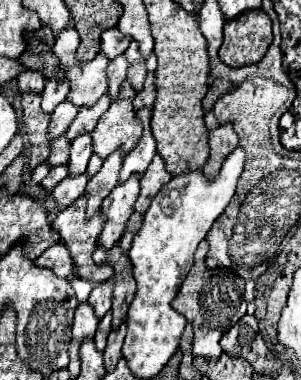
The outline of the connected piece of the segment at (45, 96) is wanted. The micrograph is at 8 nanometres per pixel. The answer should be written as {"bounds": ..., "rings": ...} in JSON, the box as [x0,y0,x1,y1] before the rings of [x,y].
{"bounds":[42,80,68,114],"rings":[[[46,80],[44,92],[42,92],[42,112],[50,114],[60,102],[64,102],[68,94],[68,80]]]}

